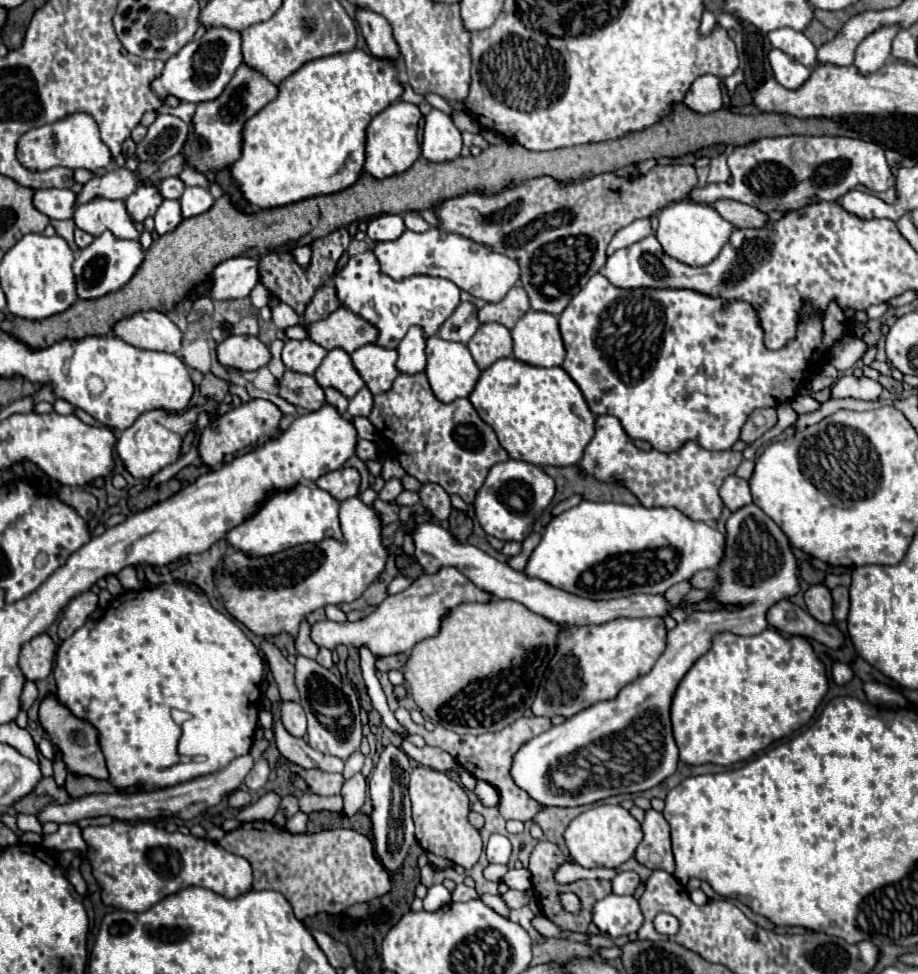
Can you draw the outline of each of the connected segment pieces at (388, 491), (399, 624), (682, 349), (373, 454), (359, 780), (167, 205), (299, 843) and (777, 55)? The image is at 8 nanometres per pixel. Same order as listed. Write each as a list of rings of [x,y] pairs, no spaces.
[[[390,478],[390,480],[386,482],[386,486],[380,490],[380,500],[390,502],[390,500],[394,500],[402,490],[404,490],[402,480],[400,480],[400,478]]]
[[[442,568],[434,576],[420,576],[410,588],[400,594],[388,596],[372,614],[356,622],[332,622],[320,620],[310,626],[310,638],[318,648],[334,650],[338,644],[360,648],[366,646],[374,656],[390,656],[410,652],[418,640],[436,636],[440,622],[448,608],[454,608],[462,602],[488,602],[490,594],[474,586],[462,572],[456,568]]]
[[[600,272],[594,274],[584,286],[582,292],[578,292],[576,296],[572,296],[570,304],[564,308],[564,312],[558,316],[560,320],[560,332],[562,332],[562,340],[566,346],[566,360],[562,364],[562,368],[570,374],[570,378],[580,386],[590,410],[594,414],[612,414],[616,416],[626,434],[634,440],[646,440],[652,444],[654,450],[658,452],[676,452],[678,448],[682,448],[684,442],[698,442],[700,446],[708,448],[708,450],[730,450],[738,438],[740,438],[740,430],[746,422],[746,418],[752,414],[752,410],[756,408],[776,408],[782,402],[792,402],[798,396],[800,384],[804,384],[812,372],[812,356],[814,352],[822,346],[822,312],[818,312],[818,308],[814,308],[810,304],[810,300],[804,300],[802,304],[802,312],[800,312],[800,320],[798,320],[798,332],[794,336],[794,340],[790,340],[790,344],[786,344],[786,348],[780,350],[768,350],[764,346],[764,332],[758,320],[758,310],[752,304],[734,300],[722,300],[722,298],[712,298],[706,296],[702,292],[694,292],[688,288],[618,288],[614,284],[610,284],[610,280],[606,280],[606,276],[602,276]]]
[[[358,440],[356,456],[358,456],[362,462],[368,462],[368,460],[380,458],[380,452],[378,452],[378,446],[376,446],[374,442],[370,442],[370,440]]]
[[[354,774],[342,786],[343,813],[354,816],[358,808],[364,804],[362,798],[366,800],[366,778],[362,774]]]
[[[164,200],[154,214],[154,222],[156,222],[156,232],[160,236],[172,232],[182,222],[182,210],[178,200]]]
[[[244,822],[236,830],[226,832],[226,836],[218,844],[222,844],[222,848],[226,848],[228,852],[238,854],[250,862],[254,872],[252,890],[280,892],[292,904],[298,920],[304,920],[306,916],[318,912],[338,914],[350,908],[352,904],[384,896],[392,884],[390,874],[384,870],[384,866],[378,862],[374,854],[372,842],[356,830],[322,830],[318,834],[290,834],[284,828],[278,828],[270,822]]]
[[[772,50],[768,58],[774,70],[774,78],[788,90],[798,90],[812,74],[812,68],[798,64],[798,60],[786,56],[782,50]]]

